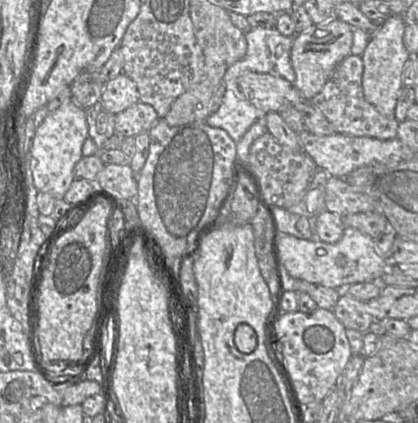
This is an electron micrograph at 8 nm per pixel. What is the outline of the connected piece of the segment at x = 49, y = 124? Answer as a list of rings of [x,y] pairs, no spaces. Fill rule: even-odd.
[[[66,100],[57,110],[49,112],[36,129],[31,144],[31,170],[38,191],[64,198],[74,180],[74,167],[82,157],[82,146],[88,137],[85,109],[74,100]]]

